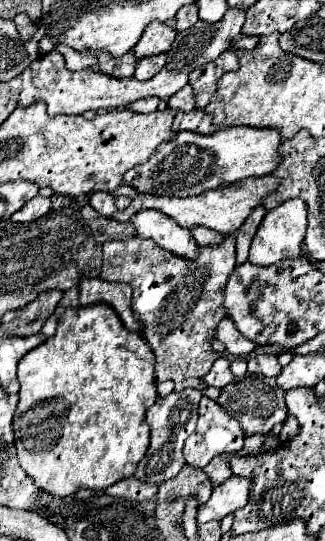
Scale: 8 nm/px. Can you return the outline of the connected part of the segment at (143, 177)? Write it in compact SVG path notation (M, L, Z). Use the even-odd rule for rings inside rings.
M230 126L220 128L214 134L202 136L196 132L180 132L174 140L162 142L150 156L148 162L136 164L130 168L124 176L124 182L132 188L136 188L142 194L154 194L154 196L192 196L198 192L206 192L210 188L220 188L250 176L266 176L272 172L272 168L278 166L278 144L280 144L278 130L262 130L262 128L246 128L246 126Z

